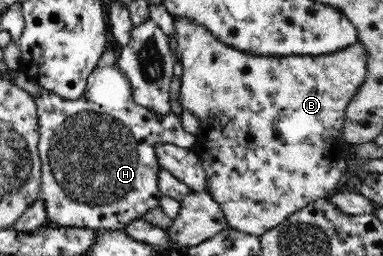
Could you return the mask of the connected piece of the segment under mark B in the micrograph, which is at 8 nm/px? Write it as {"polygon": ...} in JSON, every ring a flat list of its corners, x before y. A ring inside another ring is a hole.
{"polygon":[[173,17,176,29,176,42,179,59,182,62,183,73,180,77,181,85,179,89,179,103,183,112,189,112,197,117,200,122,200,132,198,134,198,145,194,152,203,165,207,174,207,193,213,196,213,200,221,206,221,211,227,218,228,228,244,232,251,236,260,237,269,229,273,229,279,223,283,223,289,215,299,211,305,205,317,201,321,198,329,198,335,192,335,187,341,181,343,171,339,169,339,161,345,160,346,141,342,132,344,129,345,113,347,107,357,90,367,75,367,50,361,42,357,41,353,45,345,46,339,51,323,55,290,55,290,56,263,56,249,55,244,51,239,51,234,47,229,47,221,43,206,27,197,25,190,19,184,17]]}

